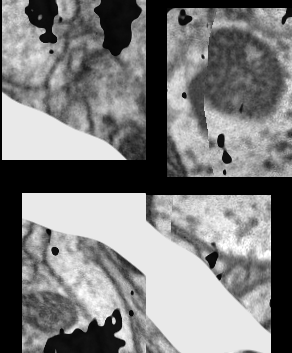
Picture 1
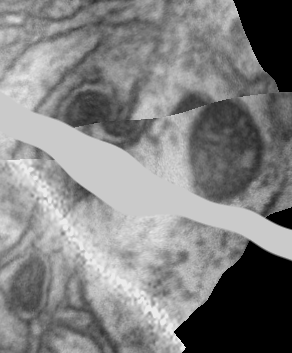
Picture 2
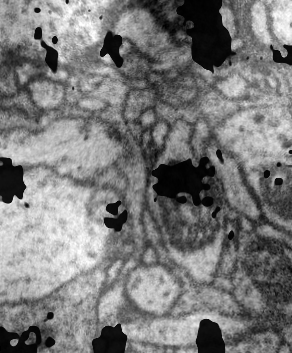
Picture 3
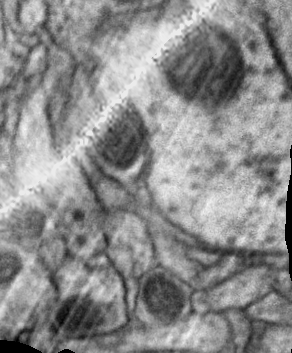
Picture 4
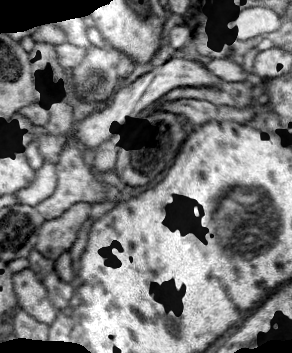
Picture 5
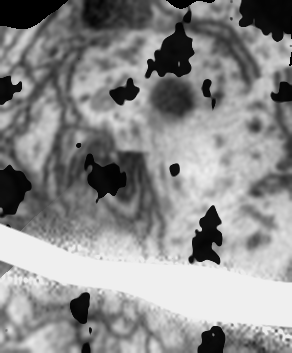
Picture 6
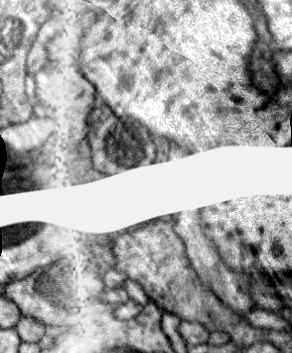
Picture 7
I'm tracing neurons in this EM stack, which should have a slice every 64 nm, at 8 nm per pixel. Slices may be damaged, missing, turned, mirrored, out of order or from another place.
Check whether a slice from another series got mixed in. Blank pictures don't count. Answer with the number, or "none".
3

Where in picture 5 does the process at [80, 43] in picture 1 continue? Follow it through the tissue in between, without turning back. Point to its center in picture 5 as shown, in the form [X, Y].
[226, 70]

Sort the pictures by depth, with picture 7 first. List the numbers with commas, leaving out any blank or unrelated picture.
7, 6, 5, 4, 2, 1

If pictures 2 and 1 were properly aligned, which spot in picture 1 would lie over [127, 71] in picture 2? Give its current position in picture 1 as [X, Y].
[123, 96]

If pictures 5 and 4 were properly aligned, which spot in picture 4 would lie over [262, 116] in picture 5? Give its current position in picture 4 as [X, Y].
[79, 36]

